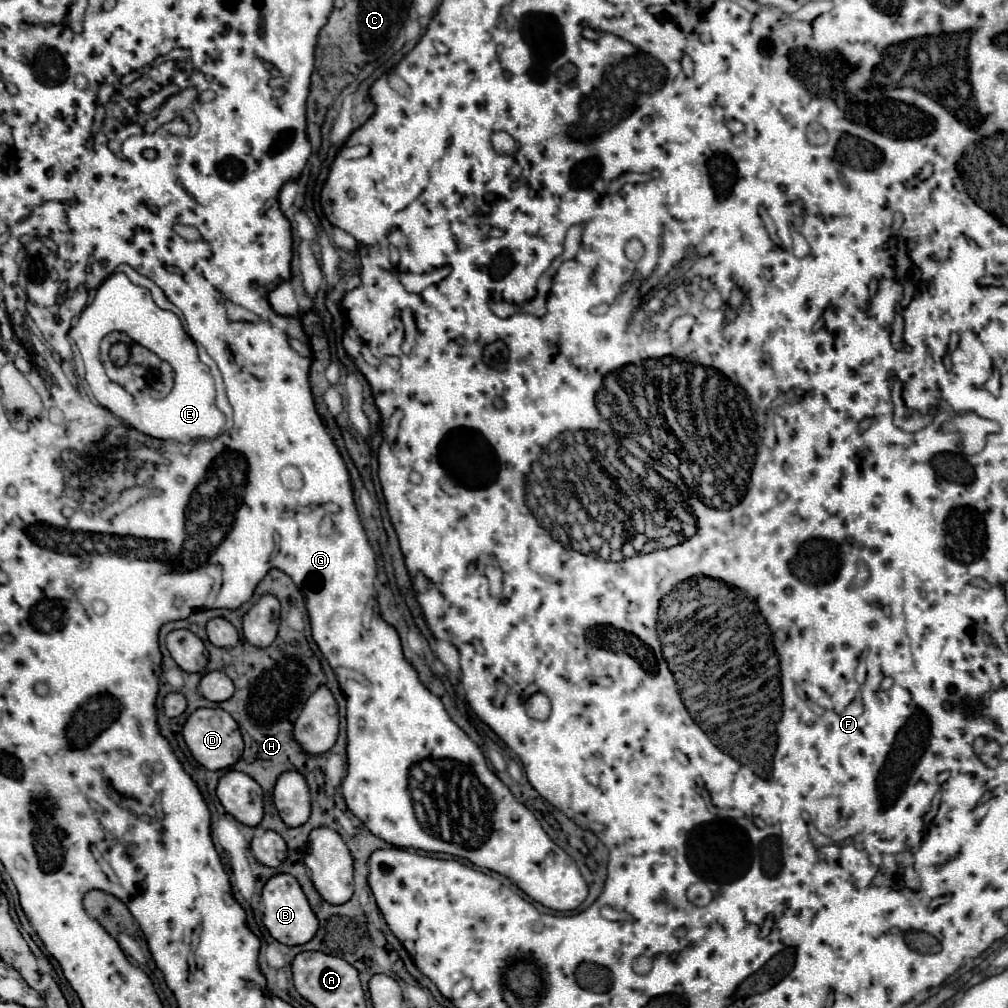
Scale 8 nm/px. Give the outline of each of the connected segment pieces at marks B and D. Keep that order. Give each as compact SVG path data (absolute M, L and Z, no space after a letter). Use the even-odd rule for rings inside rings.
M276 874L272 876L262 890L262 904L264 904L264 914L262 914L262 922L266 926L266 930L280 942L286 946L300 946L312 940L312 936L318 930L318 920L314 916L314 912L310 910L310 904L300 888L300 884L296 882L294 876L290 874Z
M198 708L196 712L192 712L182 728L182 738L188 750L192 752L194 760L208 770L222 770L222 768L234 766L234 762L240 758L244 750L238 724L232 720L228 712L216 710L216 708Z

